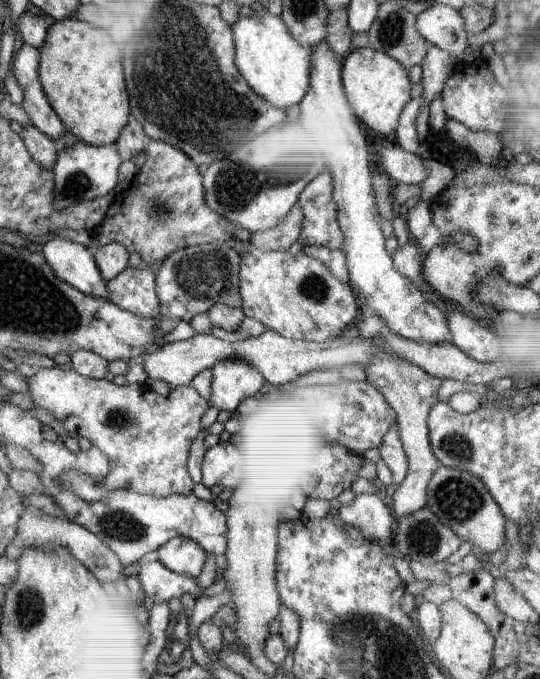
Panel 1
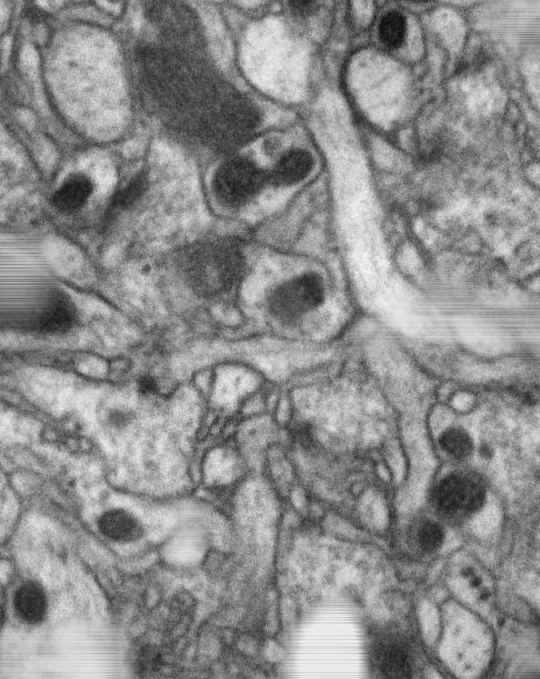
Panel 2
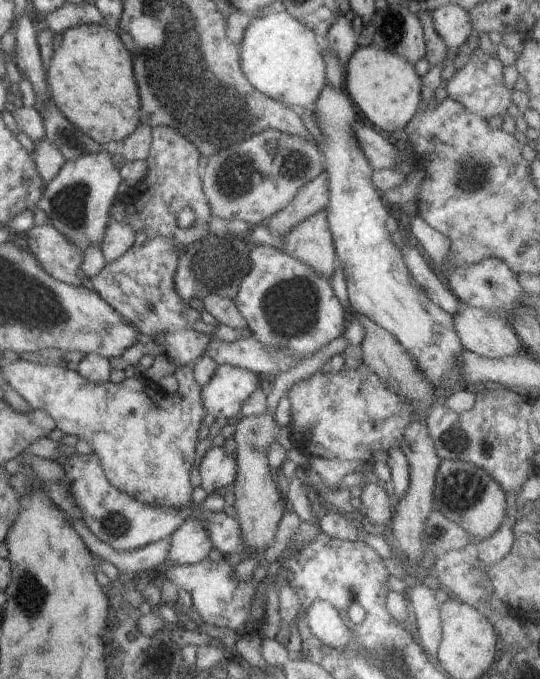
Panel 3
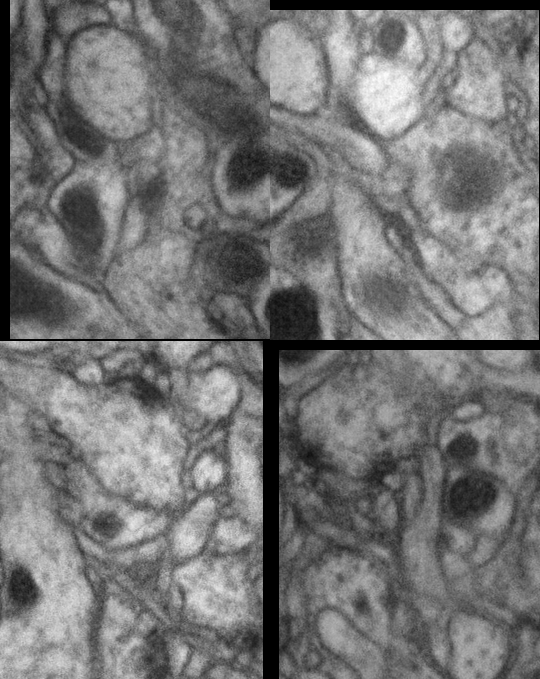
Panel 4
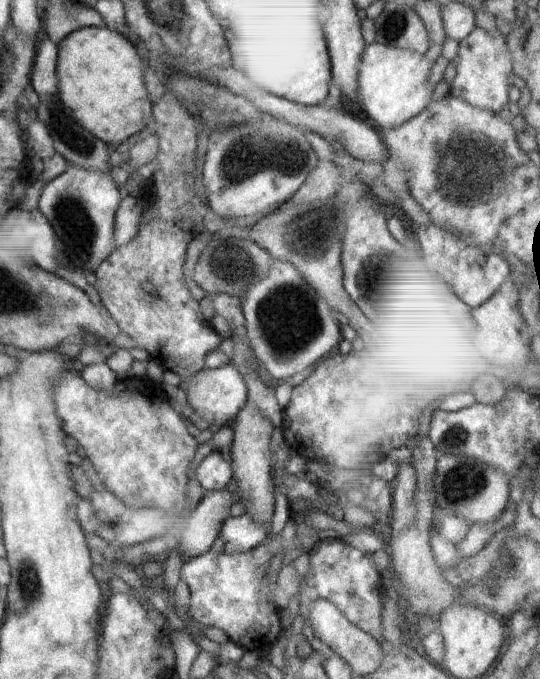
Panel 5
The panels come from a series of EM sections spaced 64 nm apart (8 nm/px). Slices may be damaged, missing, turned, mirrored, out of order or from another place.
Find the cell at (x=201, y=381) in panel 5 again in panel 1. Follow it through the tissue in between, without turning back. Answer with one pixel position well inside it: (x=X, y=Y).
(x=234, y=380)

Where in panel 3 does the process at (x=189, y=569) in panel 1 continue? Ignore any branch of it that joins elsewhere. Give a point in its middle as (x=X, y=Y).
(x=191, y=544)

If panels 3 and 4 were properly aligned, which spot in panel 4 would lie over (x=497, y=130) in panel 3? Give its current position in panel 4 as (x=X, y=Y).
(x=495, y=139)

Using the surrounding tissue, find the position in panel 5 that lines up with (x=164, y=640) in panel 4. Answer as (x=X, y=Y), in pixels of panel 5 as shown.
(x=171, y=639)

